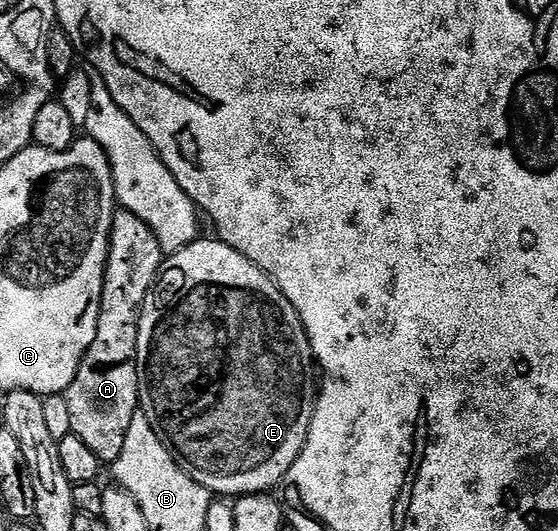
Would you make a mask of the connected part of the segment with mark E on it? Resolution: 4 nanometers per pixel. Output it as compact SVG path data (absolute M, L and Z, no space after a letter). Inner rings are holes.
M198 238L190 246L171 253L156 277L156 286L147 304L140 314L140 333L138 334L138 374L140 375L140 407L139 411L154 426L154 434L170 450L176 465L186 475L194 478L201 486L213 494L224 498L239 498L253 494L264 494L272 487L279 485L290 470L290 466L298 459L308 441L308 431L312 425L312 415L318 399L318 368L314 363L312 347L308 341L306 330L300 321L300 315L294 306L278 290L269 276L258 266L251 264L245 256L238 254L230 246L226 246L219 238L204 240Z

